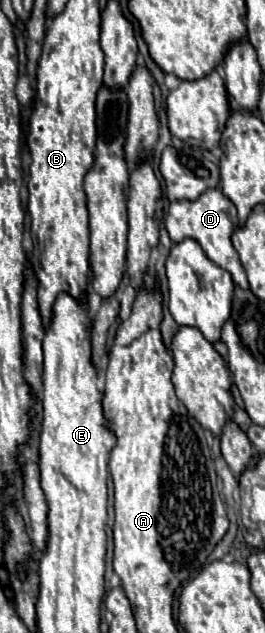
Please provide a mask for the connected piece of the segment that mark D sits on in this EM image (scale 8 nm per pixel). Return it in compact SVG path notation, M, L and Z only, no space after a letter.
M211 188L211 190L203 192L199 196L199 200L195 200L195 202L187 202L187 200L171 202L167 218L165 218L165 228L175 244L185 238L199 242L199 246L203 248L207 258L213 260L217 266L225 268L231 274L233 282L237 286L241 286L243 290L247 290L249 282L245 278L245 270L243 270L241 260L237 258L237 252L233 250L233 242L231 242L231 234L237 230L235 222L237 222L237 210L235 210L233 202L229 202L229 198L223 196L221 190Z

